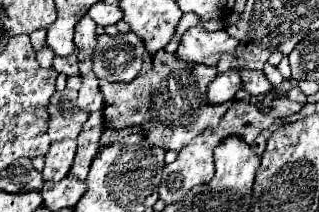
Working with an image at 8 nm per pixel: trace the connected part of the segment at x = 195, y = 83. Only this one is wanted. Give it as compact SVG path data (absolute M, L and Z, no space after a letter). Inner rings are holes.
M158 50L156 54L144 52L142 70L130 84L100 82L100 92L104 94L104 126L138 126L152 146L178 152L206 128L216 128L224 112L232 106L232 100L216 106L208 104L208 84L216 76L216 68L182 62L176 54L170 54L166 50Z

